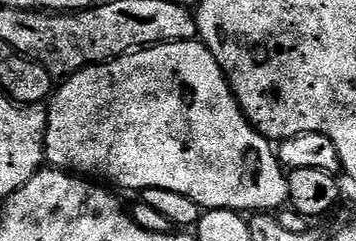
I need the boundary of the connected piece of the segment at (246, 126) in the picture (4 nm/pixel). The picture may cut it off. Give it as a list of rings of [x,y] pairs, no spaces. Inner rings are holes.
[[[198,39],[168,41],[165,45],[155,45],[123,53],[121,57],[115,57],[96,65],[88,65],[79,73],[65,78],[55,88],[46,109],[46,155],[44,161],[47,166],[56,169],[65,169],[75,175],[89,175],[91,178],[101,179],[111,186],[119,185],[119,187],[114,186],[119,190],[141,191],[152,187],[164,187],[164,191],[177,191],[180,195],[188,195],[188,199],[201,205],[203,210],[278,211],[290,201],[288,173],[278,161],[275,146],[246,120],[241,107],[238,106],[238,100],[234,98],[234,92],[230,90],[230,83],[227,81],[225,73],[218,66],[218,60]]]

